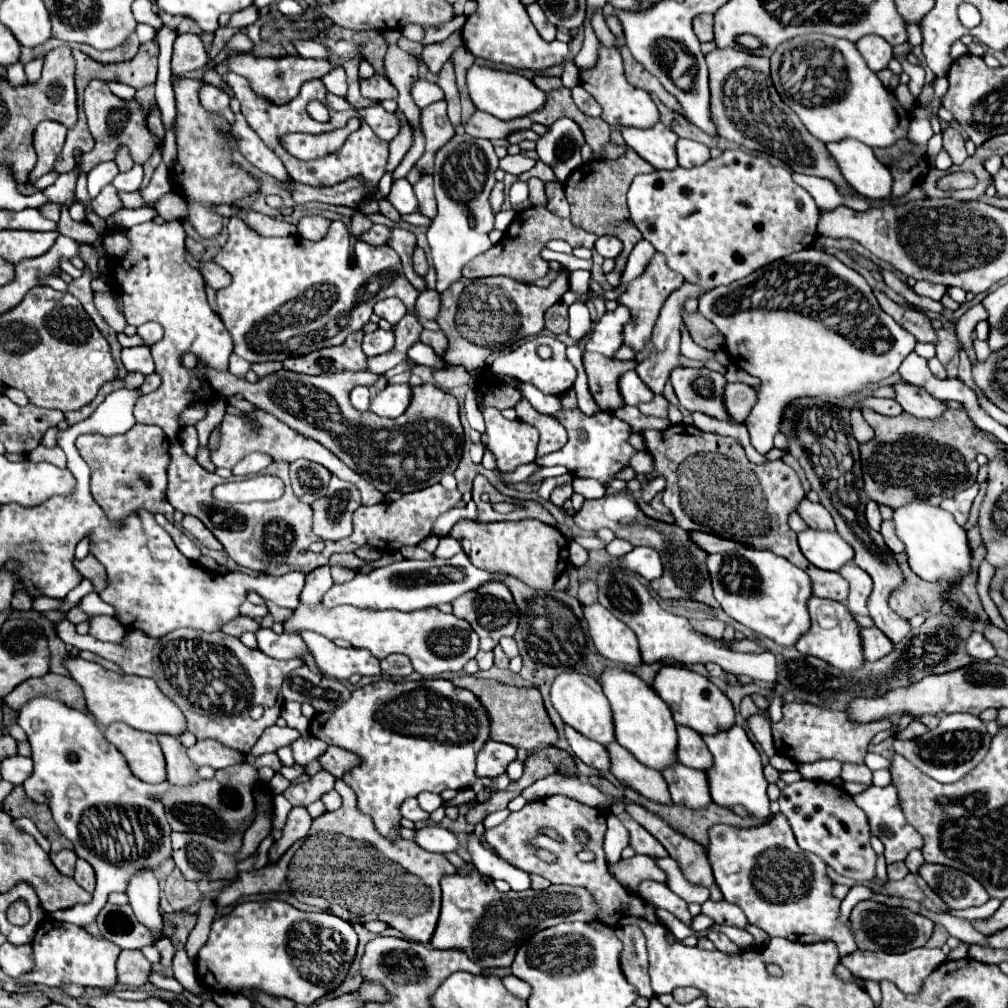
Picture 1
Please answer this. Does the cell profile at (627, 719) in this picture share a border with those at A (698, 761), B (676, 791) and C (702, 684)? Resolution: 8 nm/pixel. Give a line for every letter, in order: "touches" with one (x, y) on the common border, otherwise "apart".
A: touches (676, 742)
B: touches (667, 765)
C: touches (664, 703)

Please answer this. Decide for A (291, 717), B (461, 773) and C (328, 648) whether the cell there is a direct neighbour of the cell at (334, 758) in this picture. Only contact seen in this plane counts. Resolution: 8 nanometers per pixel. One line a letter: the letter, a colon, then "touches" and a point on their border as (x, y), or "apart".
A: apart
B: touches (348, 751)
C: apart

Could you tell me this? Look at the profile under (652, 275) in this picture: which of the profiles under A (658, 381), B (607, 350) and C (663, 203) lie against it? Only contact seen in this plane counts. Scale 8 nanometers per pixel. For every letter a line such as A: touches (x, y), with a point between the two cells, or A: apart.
A: touches (662, 308)
B: touches (626, 322)
C: touches (670, 267)

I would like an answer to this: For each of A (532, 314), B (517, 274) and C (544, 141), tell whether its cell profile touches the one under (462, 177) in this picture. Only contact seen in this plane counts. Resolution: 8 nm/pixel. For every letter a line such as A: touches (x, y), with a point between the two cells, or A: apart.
A: touches (450, 285)
B: touches (475, 257)
C: apart

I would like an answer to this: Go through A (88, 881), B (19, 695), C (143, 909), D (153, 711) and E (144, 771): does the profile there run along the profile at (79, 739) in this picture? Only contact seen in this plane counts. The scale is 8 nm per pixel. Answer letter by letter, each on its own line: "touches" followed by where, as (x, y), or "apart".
A: touches (94, 871)
B: touches (53, 699)
C: touches (137, 871)
D: touches (94, 720)
E: touches (126, 762)

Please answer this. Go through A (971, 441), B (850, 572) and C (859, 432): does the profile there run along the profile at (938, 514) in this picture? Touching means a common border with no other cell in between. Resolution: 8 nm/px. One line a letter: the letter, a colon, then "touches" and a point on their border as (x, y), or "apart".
A: touches (917, 500)
B: apart
C: apart

